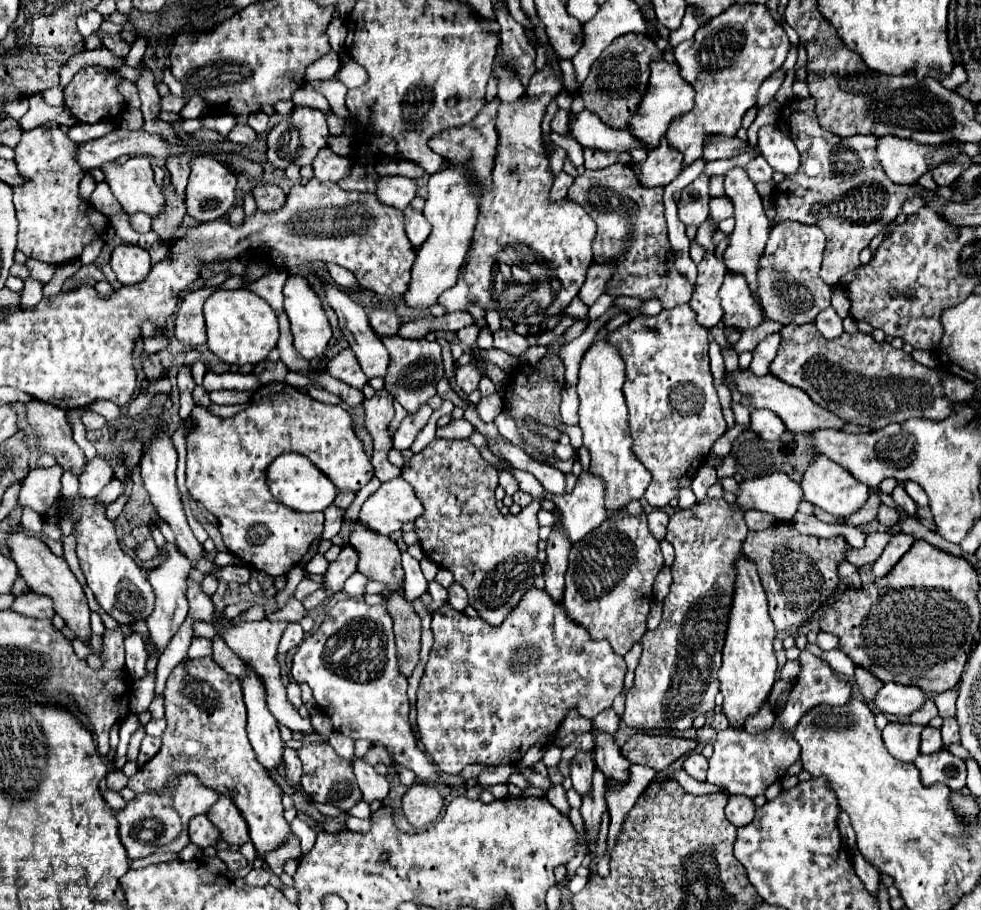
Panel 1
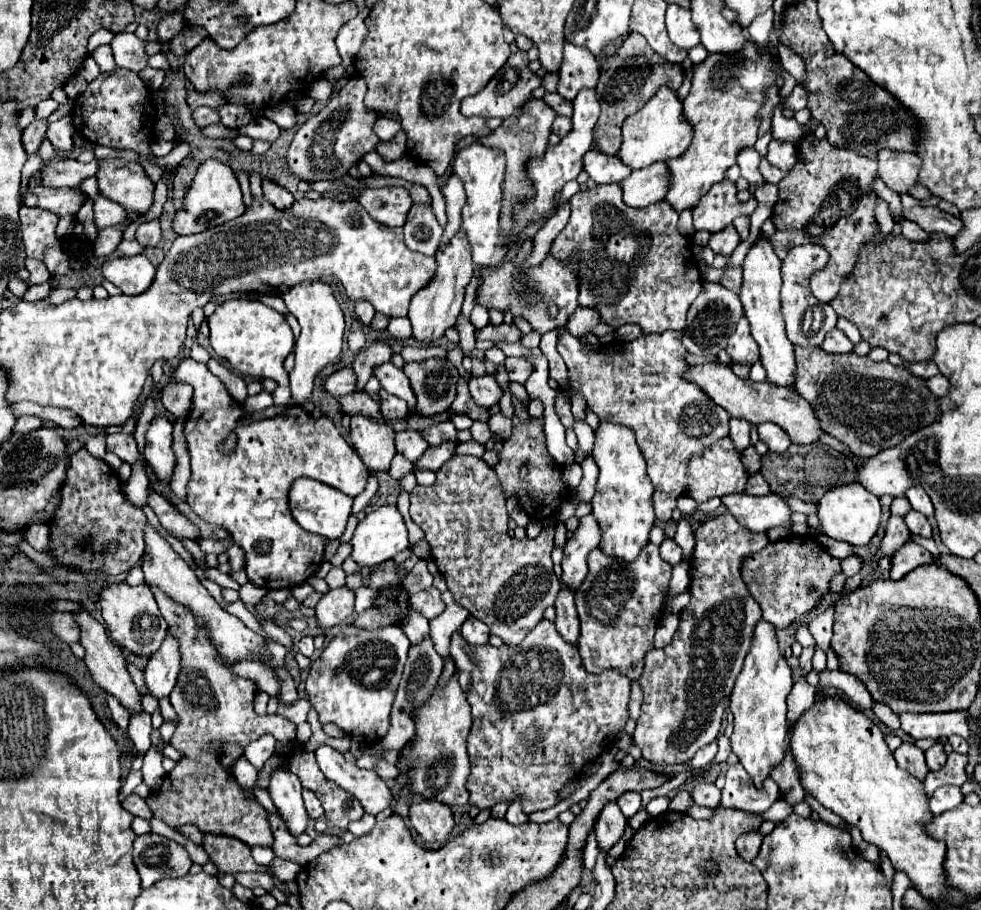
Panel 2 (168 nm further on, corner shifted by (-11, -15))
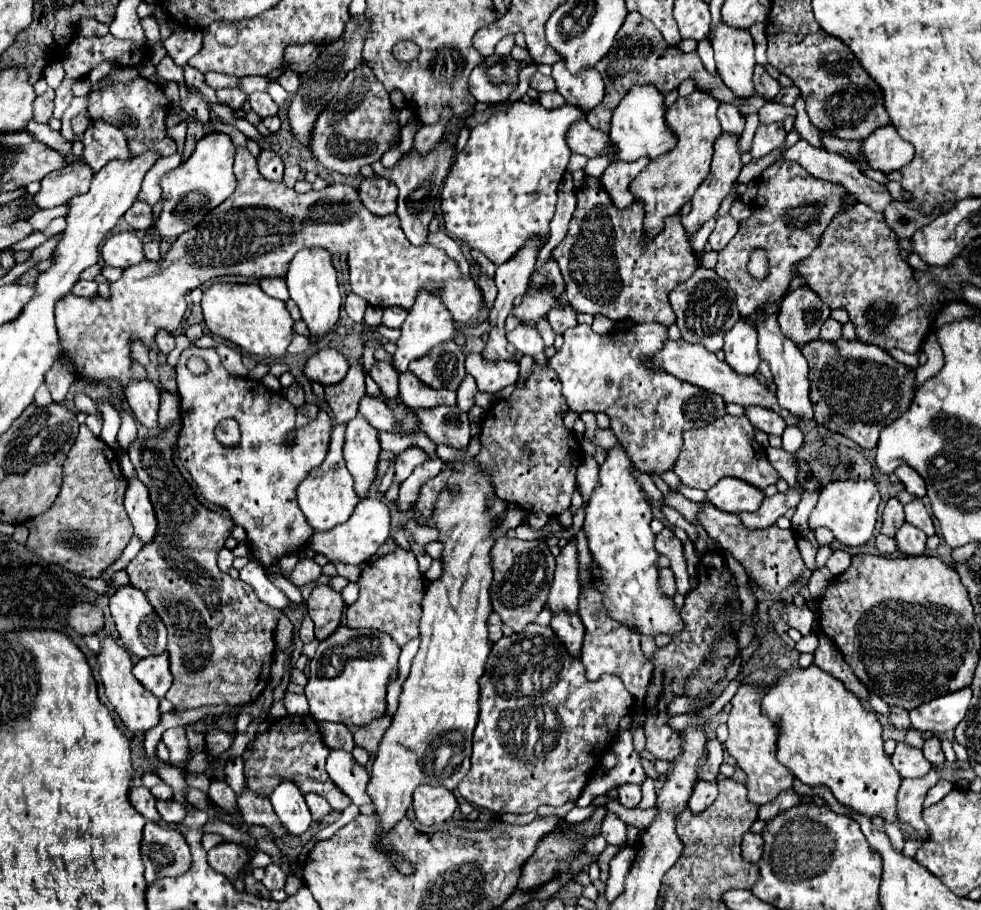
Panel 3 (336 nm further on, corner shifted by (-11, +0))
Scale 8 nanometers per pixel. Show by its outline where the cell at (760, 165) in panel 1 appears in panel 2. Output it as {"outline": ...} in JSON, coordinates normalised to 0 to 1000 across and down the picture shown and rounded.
{"outline":[[[756,162],[756,166],[752,166],[752,184],[756,188],[756,195],[762,197],[762,201],[775,205],[779,203],[779,195],[773,190],[773,181],[775,181],[775,170],[769,162]]]}

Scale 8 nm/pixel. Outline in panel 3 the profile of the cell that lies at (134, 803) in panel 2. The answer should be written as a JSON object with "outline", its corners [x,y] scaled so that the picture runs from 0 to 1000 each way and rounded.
{"outline":[[[141,864],[141,866],[135,866],[133,873],[133,884],[149,899],[149,901],[161,901],[161,890],[159,890],[159,877],[153,873],[151,866],[147,864]]]}

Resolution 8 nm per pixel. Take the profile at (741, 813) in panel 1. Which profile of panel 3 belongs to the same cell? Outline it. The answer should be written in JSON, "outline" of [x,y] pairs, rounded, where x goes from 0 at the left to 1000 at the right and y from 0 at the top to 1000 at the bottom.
{"outline":[[[760,914],[756,921],[756,941],[765,947],[773,947],[777,941],[777,930],[779,930],[779,923],[775,916]]]}

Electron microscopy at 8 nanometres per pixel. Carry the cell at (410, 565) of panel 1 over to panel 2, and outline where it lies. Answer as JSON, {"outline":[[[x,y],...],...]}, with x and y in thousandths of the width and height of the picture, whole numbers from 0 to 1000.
{"outline":[[[418,667],[418,674],[416,674],[416,678],[412,680],[412,685],[408,689],[414,696],[414,700],[420,704],[420,709],[426,709],[436,700],[436,680],[430,678],[420,667]]]}

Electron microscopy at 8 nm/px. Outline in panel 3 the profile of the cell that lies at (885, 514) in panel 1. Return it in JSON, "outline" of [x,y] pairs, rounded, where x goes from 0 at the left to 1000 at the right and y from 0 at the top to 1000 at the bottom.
{"outline":[[[907,547],[905,554],[903,554],[903,558],[901,558],[901,565],[899,565],[899,580],[897,580],[897,585],[899,585],[901,589],[911,591],[913,585],[915,585],[915,580],[917,580],[922,574],[924,574],[924,571],[922,571],[919,554],[917,554],[913,547]]]}

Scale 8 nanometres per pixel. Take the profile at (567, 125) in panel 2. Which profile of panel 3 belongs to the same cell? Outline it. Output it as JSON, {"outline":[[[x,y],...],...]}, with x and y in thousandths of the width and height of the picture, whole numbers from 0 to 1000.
{"outline":[[[557,101],[557,103],[550,103],[548,112],[557,119],[557,121],[565,121],[565,119],[571,119],[577,114],[577,110],[573,108],[571,101]]]}

